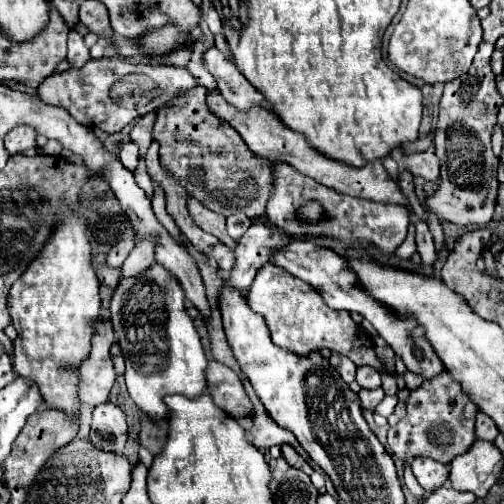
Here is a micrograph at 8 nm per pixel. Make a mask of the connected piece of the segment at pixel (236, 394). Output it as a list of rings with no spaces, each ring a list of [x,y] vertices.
[[[213,359],[207,365],[207,393],[213,397],[213,403],[231,417],[251,419],[251,401],[241,379],[227,365]]]

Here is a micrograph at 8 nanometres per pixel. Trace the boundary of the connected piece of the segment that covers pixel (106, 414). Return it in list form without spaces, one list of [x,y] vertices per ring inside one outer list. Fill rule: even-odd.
[[[109,401],[95,407],[89,439],[97,449],[121,453],[125,447],[125,441],[127,441],[125,413]]]

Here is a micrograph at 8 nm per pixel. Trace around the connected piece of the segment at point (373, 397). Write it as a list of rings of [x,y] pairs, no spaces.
[[[361,389],[359,391],[359,401],[361,401],[361,409],[369,409],[375,411],[377,403],[385,397],[383,389]]]

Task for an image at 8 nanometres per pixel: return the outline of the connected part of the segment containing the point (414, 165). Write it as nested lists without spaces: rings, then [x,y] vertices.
[[[425,151],[425,153],[417,153],[417,155],[407,155],[405,157],[405,167],[417,175],[423,177],[427,181],[435,181],[439,177],[439,159],[433,151]]]

